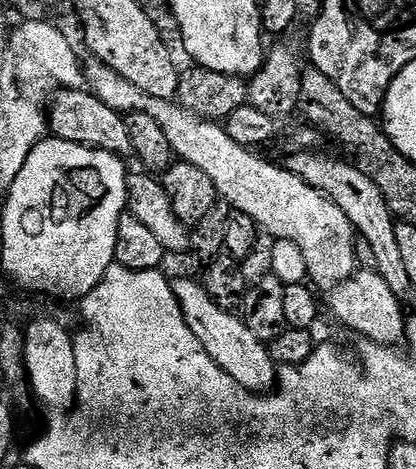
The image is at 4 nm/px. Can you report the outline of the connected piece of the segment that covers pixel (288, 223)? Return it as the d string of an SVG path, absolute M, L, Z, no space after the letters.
M90 58L84 64L84 80L89 91L93 92L104 106L129 114L144 112L160 130L172 146L179 161L200 166L204 174L216 186L219 197L233 211L248 214L257 222L259 229L275 240L291 240L304 256L307 277L315 284L333 286L349 280L358 268L354 257L356 233L352 222L344 218L344 210L332 203L323 192L312 190L308 182L296 178L281 163L269 164L257 151L232 142L221 123L205 120L174 100L161 100L136 90L132 82L120 78L116 70L104 66L100 61Z

